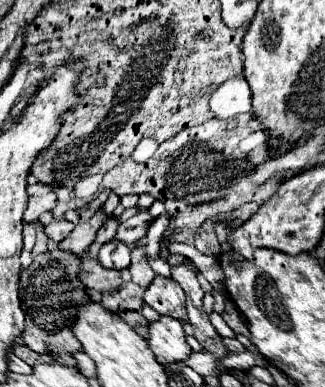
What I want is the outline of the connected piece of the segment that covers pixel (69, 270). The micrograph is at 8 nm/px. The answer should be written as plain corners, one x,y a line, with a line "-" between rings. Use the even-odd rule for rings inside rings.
49,250
37,254
29,268
21,270
19,282
19,298
21,308
25,312
25,330
23,342
39,352
39,354
61,354
61,352
77,352
81,350
79,340
73,334
73,322
79,308
91,304
85,284
79,280
79,264
81,258
67,250

